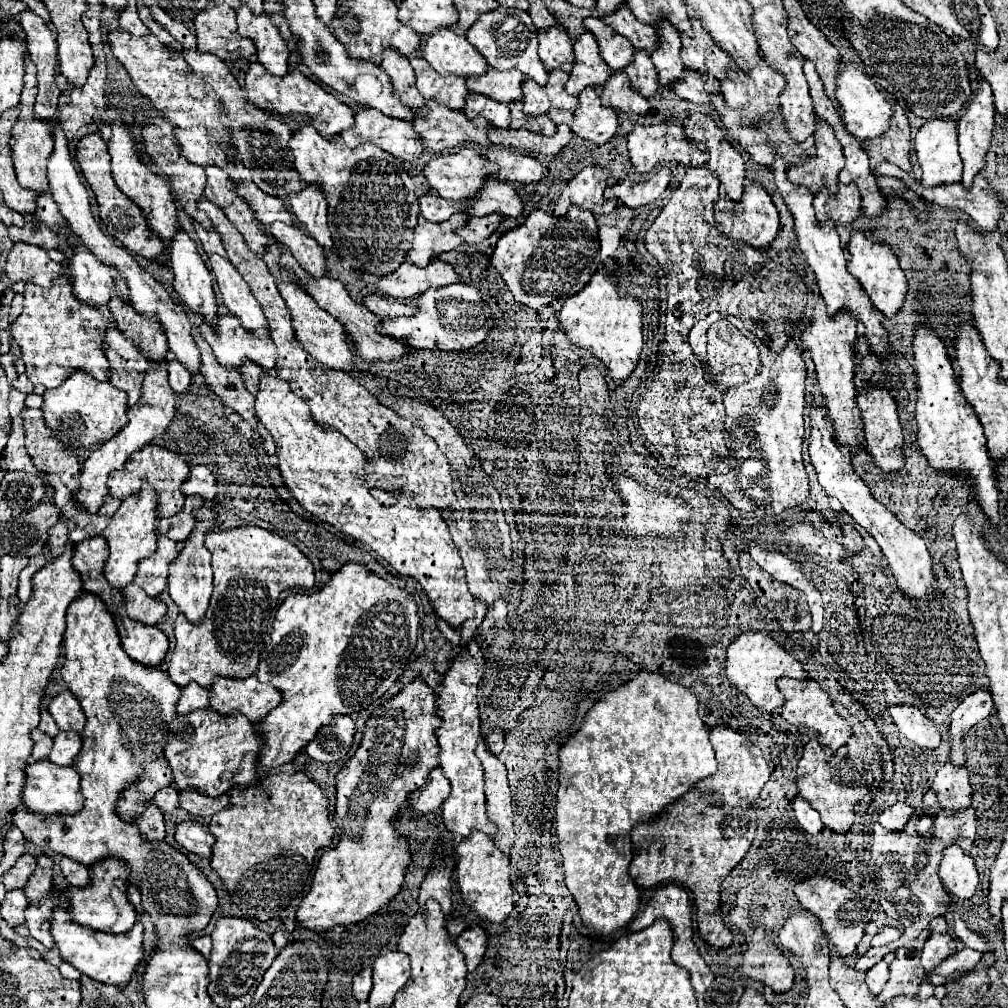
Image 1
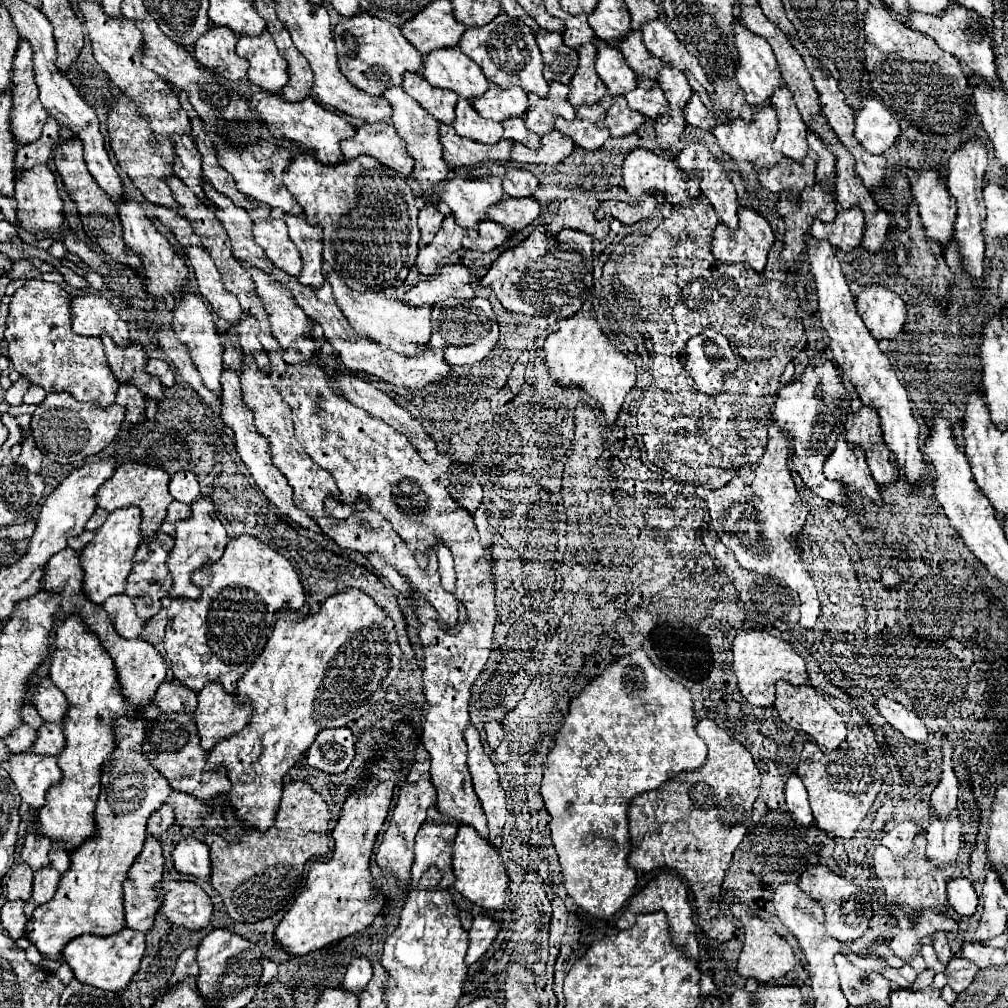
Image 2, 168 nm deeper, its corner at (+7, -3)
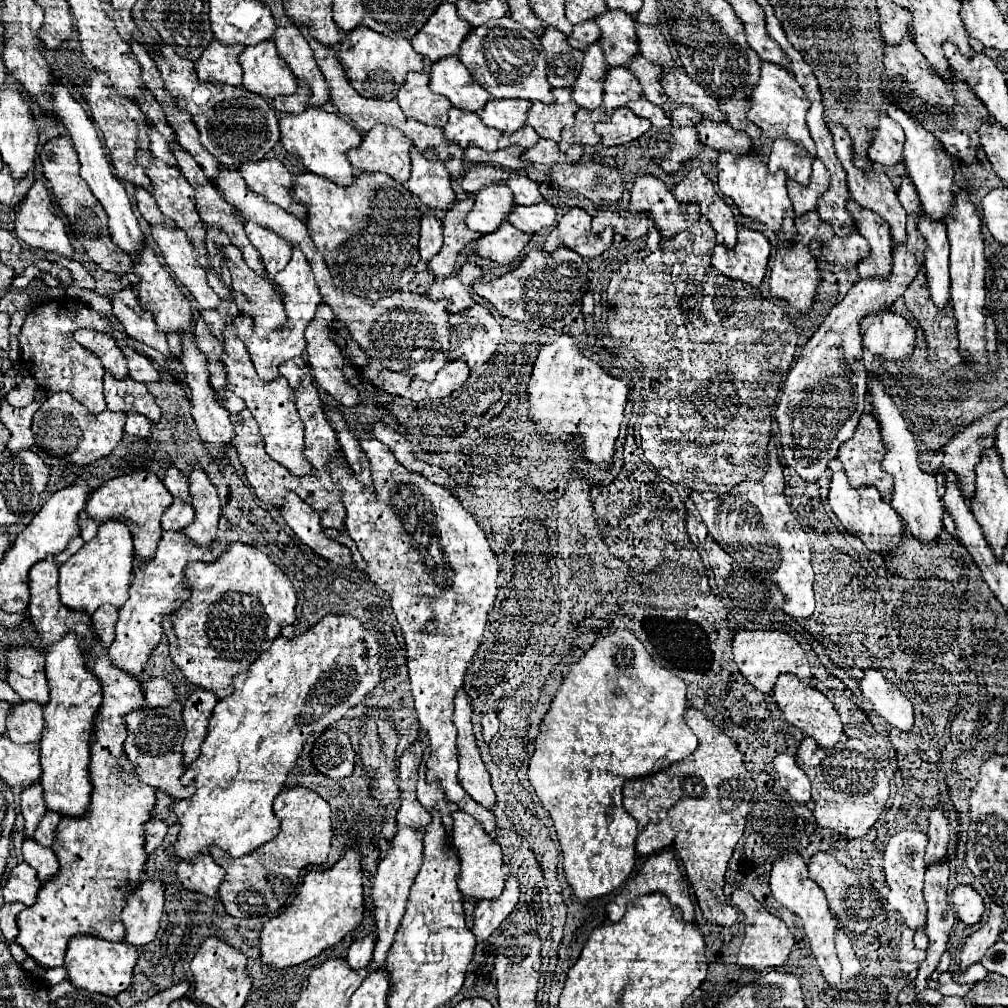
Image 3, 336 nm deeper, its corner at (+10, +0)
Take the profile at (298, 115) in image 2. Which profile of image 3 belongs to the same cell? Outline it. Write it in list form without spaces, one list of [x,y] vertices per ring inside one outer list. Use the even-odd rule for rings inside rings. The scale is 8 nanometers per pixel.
[[[307,106],[307,110],[303,110],[301,114],[283,114],[279,118],[279,132],[281,132],[279,140],[285,146],[285,150],[289,154],[299,156],[309,172],[335,180],[337,184],[351,184],[355,170],[347,160],[345,152],[353,146],[359,146],[361,142],[361,134],[351,124],[341,120],[337,114]]]

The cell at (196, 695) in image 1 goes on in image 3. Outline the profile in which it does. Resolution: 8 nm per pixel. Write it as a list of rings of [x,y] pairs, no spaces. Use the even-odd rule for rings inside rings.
[[[149,678],[145,682],[145,698],[147,698],[147,706],[151,708],[169,706],[171,702],[177,700],[175,686],[165,678]]]

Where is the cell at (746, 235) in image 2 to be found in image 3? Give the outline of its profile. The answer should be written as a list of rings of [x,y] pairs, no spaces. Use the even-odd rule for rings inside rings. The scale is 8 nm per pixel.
[[[741,226],[735,248],[717,244],[711,254],[711,264],[729,278],[739,278],[751,286],[759,286],[765,276],[771,244],[763,232]]]

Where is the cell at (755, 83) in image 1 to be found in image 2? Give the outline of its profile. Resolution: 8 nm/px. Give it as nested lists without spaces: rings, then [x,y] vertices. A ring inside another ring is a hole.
[[[766,105],[766,107],[760,107],[758,111],[754,111],[752,123],[744,123],[742,119],[732,119],[728,125],[718,125],[714,129],[714,137],[716,137],[722,153],[738,165],[738,173],[746,183],[746,191],[750,191],[754,195],[762,189],[762,185],[758,181],[756,165],[760,169],[770,169],[770,167],[778,165],[778,161],[782,161],[782,155],[772,151],[776,131],[778,131],[778,117],[776,117],[776,109],[772,105]]]

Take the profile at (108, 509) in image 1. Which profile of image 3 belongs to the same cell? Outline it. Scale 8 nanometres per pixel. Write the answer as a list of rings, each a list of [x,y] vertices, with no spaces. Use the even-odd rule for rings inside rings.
[[[81,512],[79,514],[79,526],[81,526],[81,538],[85,542],[89,542],[91,538],[95,538],[97,528],[99,528],[99,522],[95,522],[87,512]]]

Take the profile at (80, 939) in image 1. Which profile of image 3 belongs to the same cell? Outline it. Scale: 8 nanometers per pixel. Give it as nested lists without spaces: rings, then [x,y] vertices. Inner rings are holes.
[[[77,934],[69,940],[67,954],[65,954],[65,966],[67,972],[77,988],[89,990],[89,992],[99,992],[105,996],[117,996],[123,990],[129,988],[131,978],[133,978],[133,968],[137,964],[137,948],[127,944],[125,940],[121,942],[109,942],[97,936],[87,936],[87,934]]]

